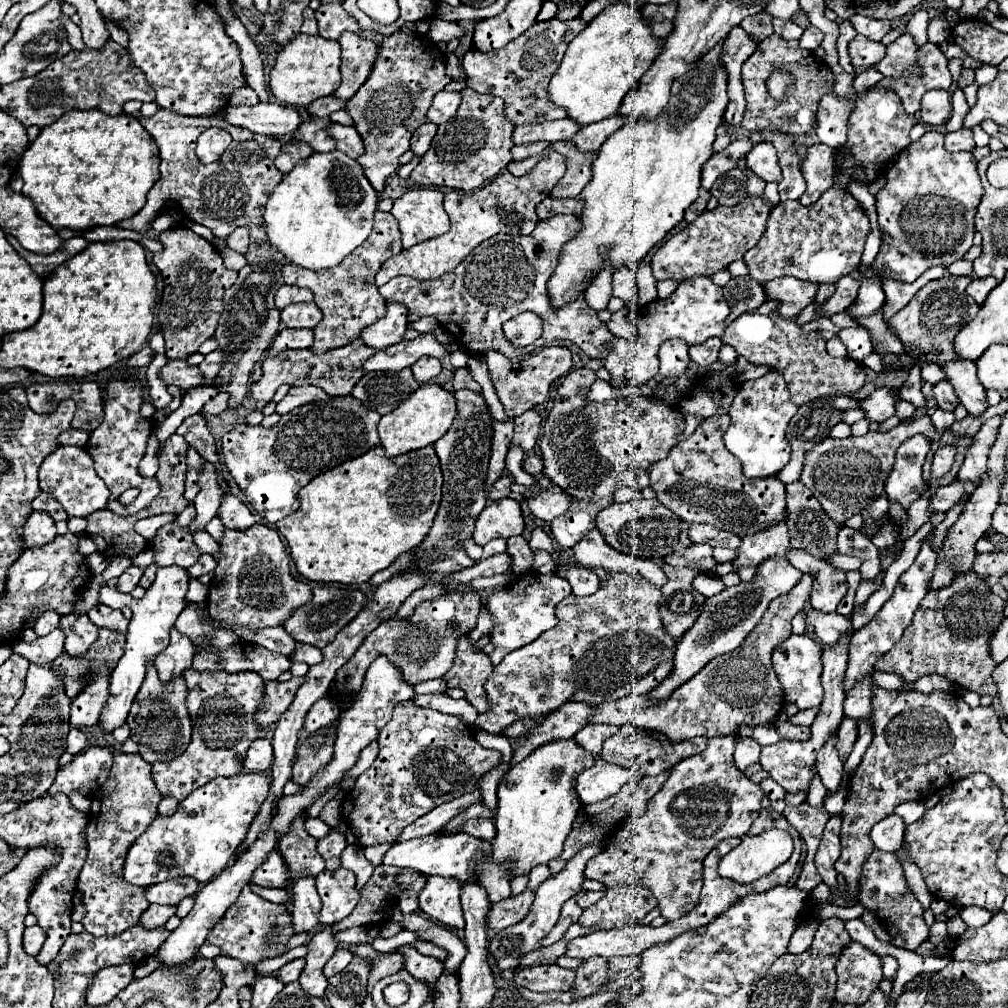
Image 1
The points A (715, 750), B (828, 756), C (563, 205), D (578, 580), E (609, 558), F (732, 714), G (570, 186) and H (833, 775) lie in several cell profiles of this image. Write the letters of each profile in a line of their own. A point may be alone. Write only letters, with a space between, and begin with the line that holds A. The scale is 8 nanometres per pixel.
A
B H
C
D
E
F
G

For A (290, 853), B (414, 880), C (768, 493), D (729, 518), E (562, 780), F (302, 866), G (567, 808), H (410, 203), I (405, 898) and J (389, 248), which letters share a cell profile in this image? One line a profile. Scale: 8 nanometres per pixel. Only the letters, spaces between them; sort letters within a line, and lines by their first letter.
A F
B I
C D
E G
H
J

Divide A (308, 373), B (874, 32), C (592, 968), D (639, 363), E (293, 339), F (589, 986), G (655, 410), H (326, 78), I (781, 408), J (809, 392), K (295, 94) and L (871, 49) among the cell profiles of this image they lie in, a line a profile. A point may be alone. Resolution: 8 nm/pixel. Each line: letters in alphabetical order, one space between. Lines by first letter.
A
B
C F
D
E
G
H K
I
J
L

